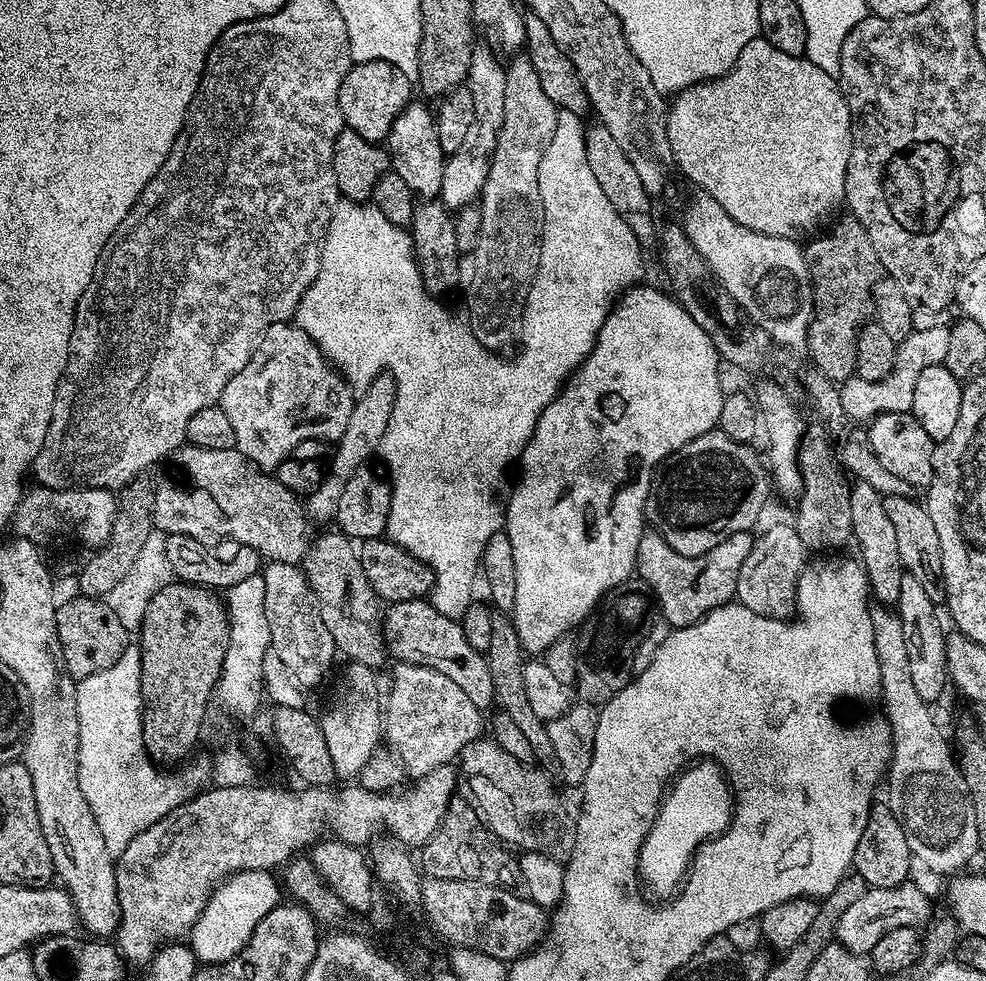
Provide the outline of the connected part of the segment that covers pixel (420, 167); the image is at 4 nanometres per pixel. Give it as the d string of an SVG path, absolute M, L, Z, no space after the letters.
M409 102L404 109L394 118L394 126L388 131L386 147L390 157L391 171L397 172L399 177L410 186L410 190L421 201L435 200L442 190L442 174L446 163L446 153L442 150L442 142L438 142L438 126L433 109L428 109L424 104Z

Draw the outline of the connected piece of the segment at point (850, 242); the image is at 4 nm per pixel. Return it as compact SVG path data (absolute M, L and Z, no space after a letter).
M850 214L845 215L845 220L839 220L806 248L812 269L812 321L806 352L816 363L813 364L815 371L833 382L851 379L856 372L856 337L861 327L869 323L873 311L872 291L882 275L880 259L864 227Z

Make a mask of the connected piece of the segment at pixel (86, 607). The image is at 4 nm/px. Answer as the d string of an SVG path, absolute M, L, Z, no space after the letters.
M76 594L73 600L68 600L59 605L56 609L56 633L58 642L62 642L62 658L66 670L72 675L72 679L79 682L85 680L90 674L100 672L104 668L109 668L116 659L129 647L130 632L122 626L118 620L118 615L103 599L93 598L83 594Z

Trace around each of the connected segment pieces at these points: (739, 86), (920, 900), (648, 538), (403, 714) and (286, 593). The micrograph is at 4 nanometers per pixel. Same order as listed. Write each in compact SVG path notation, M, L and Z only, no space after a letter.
M757 38L744 47L742 54L738 54L736 65L730 71L716 77L715 80L693 84L683 92L675 93L671 100L672 105L668 108L668 144L672 147L672 156L676 159L677 166L684 171L684 176L690 183L697 184L695 187L699 191L712 196L714 202L718 202L718 206L722 206L722 210L726 210L726 214L730 214L734 222L767 236L781 236L787 240L796 240L801 238L800 236L811 237L819 233L837 215L835 212L842 208L845 203L846 174L852 153L852 115L844 97L844 91L840 88L839 79L826 74L826 70L818 70L814 62L810 62L804 56L786 54L778 50L778 46L770 46L768 40Z
M905 882L896 888L869 888L866 894L862 894L862 898L858 898L858 902L850 902L846 914L838 918L835 939L854 954L868 954L878 942L878 938L882 938L882 934L890 930L927 925L932 904L928 901L927 894L912 883Z
M645 530L638 542L635 571L646 585L647 591L660 603L658 612L673 629L685 628L701 620L716 608L729 603L736 595L738 570L752 549L754 536L751 531L739 532L726 538L714 550L701 556L678 554L655 530Z
M417 664L395 665L392 689L388 692L388 706L383 709L383 739L396 753L409 777L423 778L435 772L440 764L453 763L464 747L481 739L480 716L482 710L466 698L466 690L457 686L430 666Z
M279 562L265 563L262 575L266 586L264 605L268 624L272 627L271 647L274 655L301 689L312 688L323 682L324 675L332 668L332 659L337 659L338 653L316 609L316 601L308 589L308 580L297 565Z

